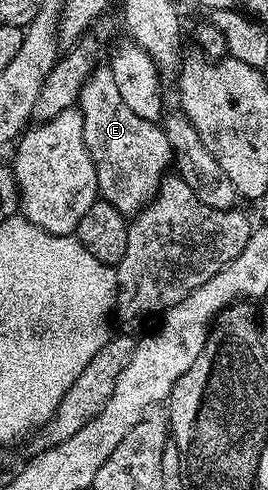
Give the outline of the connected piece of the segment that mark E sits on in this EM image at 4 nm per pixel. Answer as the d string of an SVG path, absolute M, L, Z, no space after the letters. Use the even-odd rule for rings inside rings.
M101 64L89 75L83 84L79 97L79 109L83 122L83 140L87 144L87 152L96 168L98 195L106 202L115 205L121 214L136 215L154 197L162 178L173 162L173 149L167 140L164 129L157 122L148 122L143 116L135 116L127 104L123 104L123 96L119 96L119 88L115 84L115 76L108 65Z

